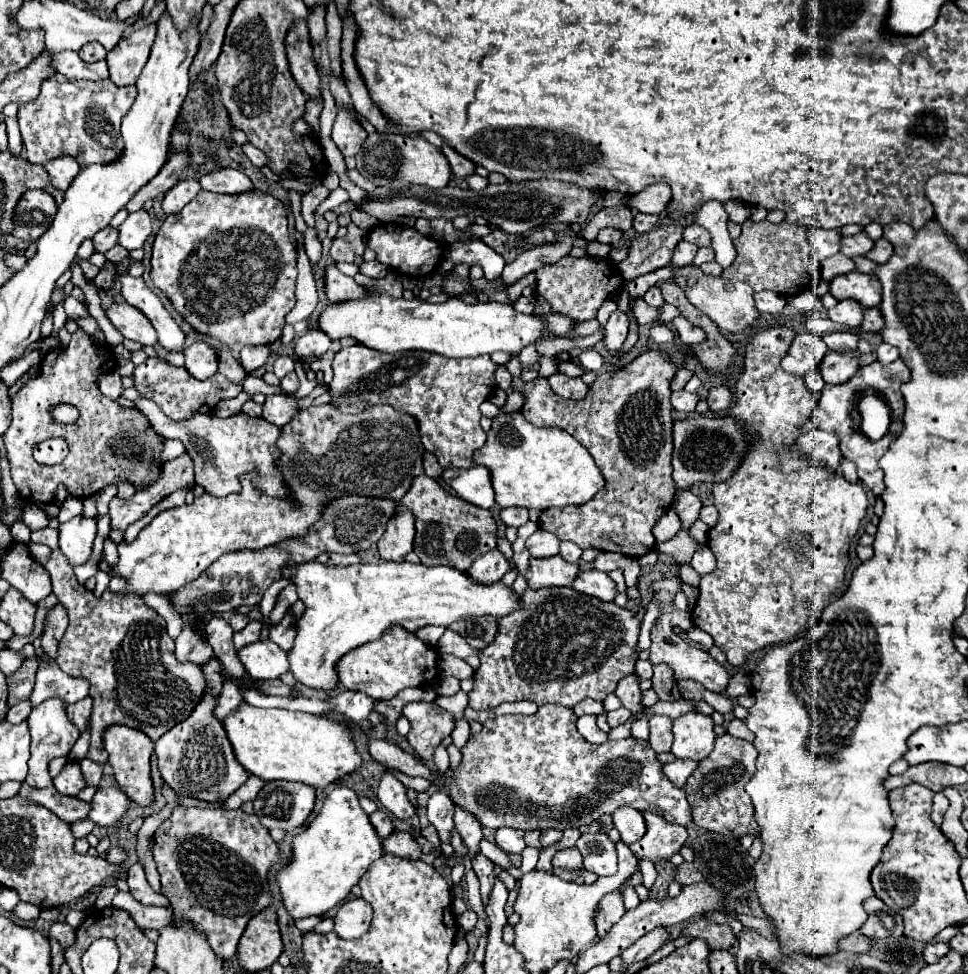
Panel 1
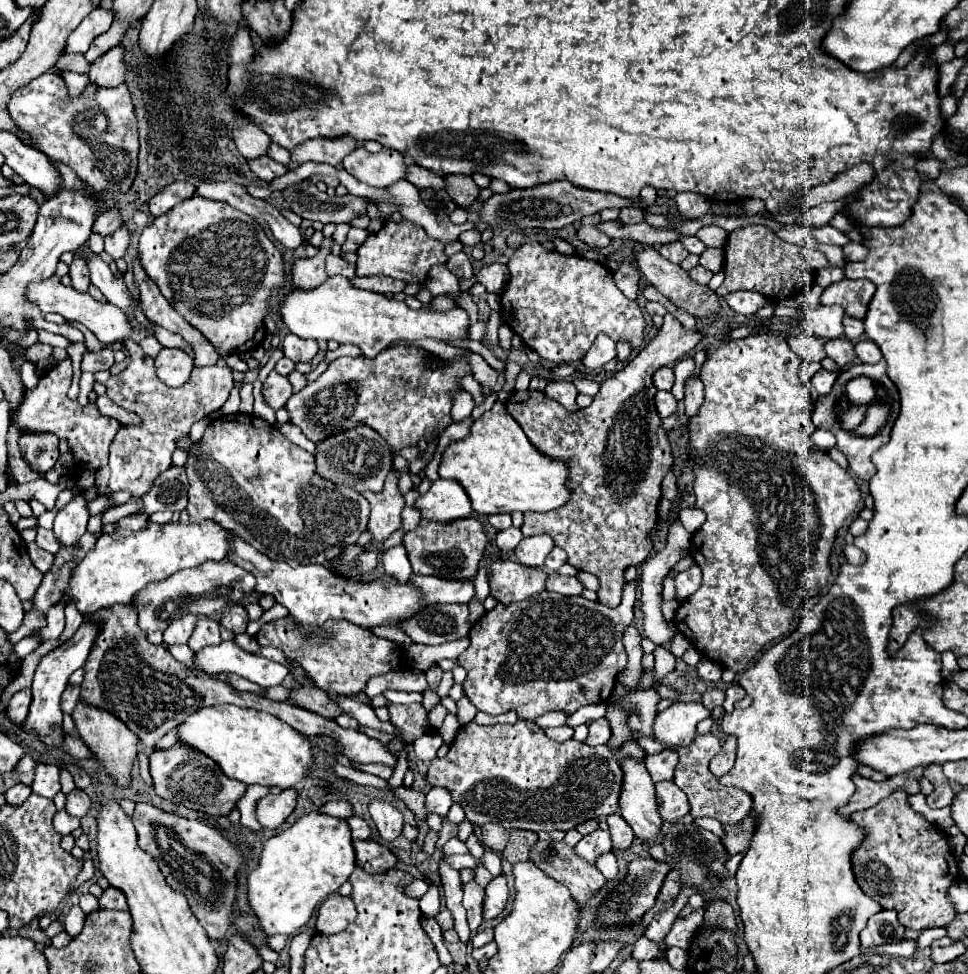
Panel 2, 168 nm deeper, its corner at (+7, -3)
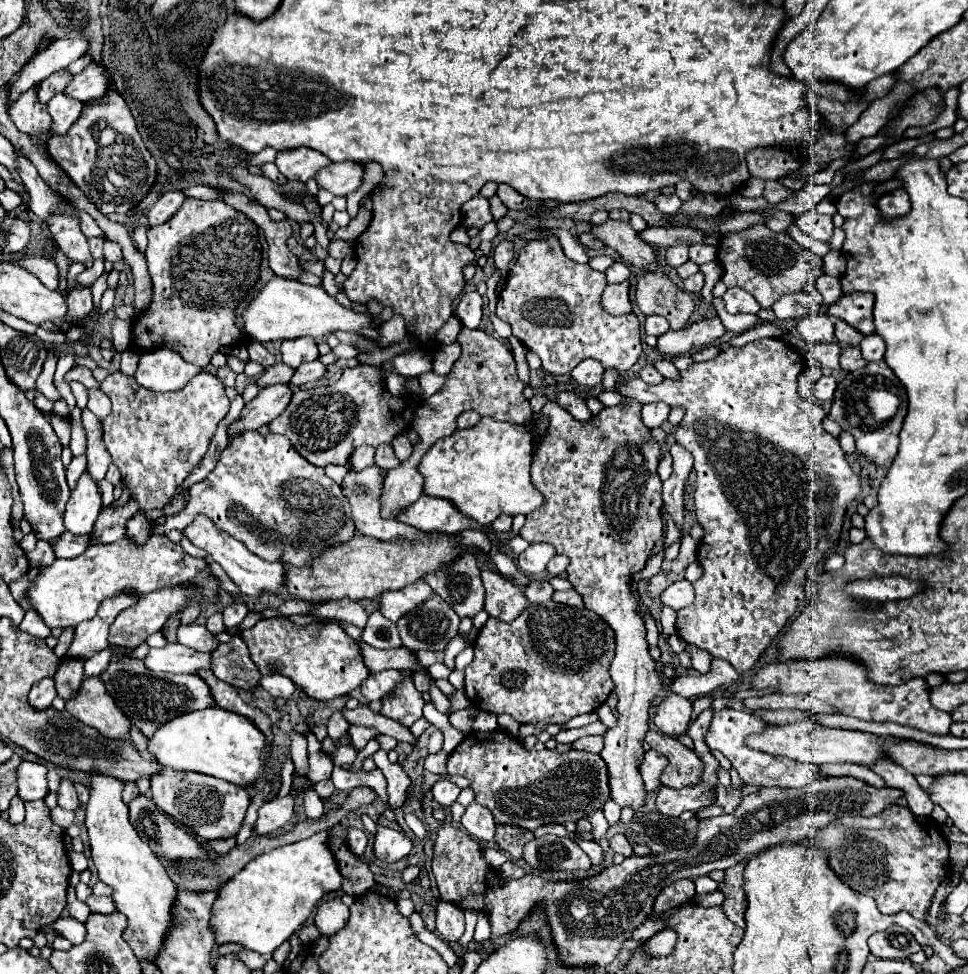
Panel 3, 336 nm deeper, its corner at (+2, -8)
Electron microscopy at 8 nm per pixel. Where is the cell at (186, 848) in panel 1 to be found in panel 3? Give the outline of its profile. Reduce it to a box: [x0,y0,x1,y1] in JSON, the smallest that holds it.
[128,796,206,862]

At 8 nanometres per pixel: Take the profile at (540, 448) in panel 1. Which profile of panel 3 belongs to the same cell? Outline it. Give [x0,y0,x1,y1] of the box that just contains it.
[418,418,542,526]

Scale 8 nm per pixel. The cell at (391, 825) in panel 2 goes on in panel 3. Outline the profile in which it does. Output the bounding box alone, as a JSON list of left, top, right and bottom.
[374,826,412,864]

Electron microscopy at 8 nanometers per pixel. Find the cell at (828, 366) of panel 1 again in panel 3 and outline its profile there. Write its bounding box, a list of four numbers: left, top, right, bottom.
[812,376,836,402]

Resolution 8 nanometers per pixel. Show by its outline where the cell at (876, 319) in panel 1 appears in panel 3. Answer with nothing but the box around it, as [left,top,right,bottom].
[834,320,864,346]

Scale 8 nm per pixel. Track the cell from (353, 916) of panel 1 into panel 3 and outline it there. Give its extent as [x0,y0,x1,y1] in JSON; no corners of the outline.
[314,898,350,936]

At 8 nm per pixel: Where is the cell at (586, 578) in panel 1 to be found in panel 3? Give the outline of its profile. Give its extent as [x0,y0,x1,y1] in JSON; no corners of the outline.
[524,580,552,604]

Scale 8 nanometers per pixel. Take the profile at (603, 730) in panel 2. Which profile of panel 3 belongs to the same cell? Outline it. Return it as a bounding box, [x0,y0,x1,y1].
[570,736,604,754]

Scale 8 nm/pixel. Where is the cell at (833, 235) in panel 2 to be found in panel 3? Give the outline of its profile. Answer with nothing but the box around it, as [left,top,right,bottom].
[796,208,834,242]

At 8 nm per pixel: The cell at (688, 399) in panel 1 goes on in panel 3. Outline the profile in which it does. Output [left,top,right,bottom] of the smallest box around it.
[640,402,670,428]

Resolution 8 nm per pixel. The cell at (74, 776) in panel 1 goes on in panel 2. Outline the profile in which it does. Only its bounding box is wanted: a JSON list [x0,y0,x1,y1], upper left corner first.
[33,763,61,799]

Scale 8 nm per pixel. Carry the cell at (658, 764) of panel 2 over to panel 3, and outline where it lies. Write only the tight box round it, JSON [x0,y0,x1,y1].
[638,750,668,790]

